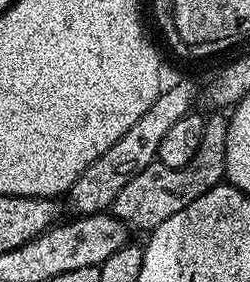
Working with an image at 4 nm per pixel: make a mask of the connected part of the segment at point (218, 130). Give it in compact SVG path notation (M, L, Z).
M212 114L208 116L204 125L202 146L198 146L198 154L186 166L171 168L159 162L146 166L140 173L134 174L119 190L110 207L111 215L127 224L129 229L145 228L151 230L178 214L178 210L186 210L190 202L194 202L206 190L221 183L225 179L224 167L226 166L226 134L228 121L223 115Z

